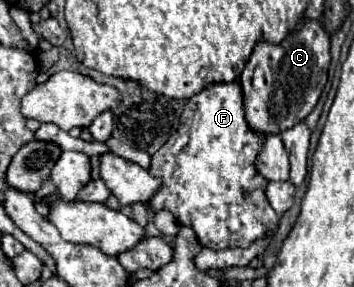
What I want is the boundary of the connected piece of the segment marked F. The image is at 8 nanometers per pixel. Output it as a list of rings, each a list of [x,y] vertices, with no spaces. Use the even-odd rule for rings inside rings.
[[[238,81],[232,83],[212,83],[206,89],[202,89],[198,95],[190,97],[186,101],[186,107],[180,117],[180,129],[166,145],[152,157],[150,173],[158,179],[162,179],[162,189],[152,197],[150,209],[160,211],[168,209],[176,215],[180,225],[192,227],[198,235],[200,245],[210,249],[226,249],[226,247],[246,247],[254,239],[264,237],[266,231],[276,229],[278,215],[274,209],[270,209],[270,203],[266,201],[266,185],[268,181],[256,171],[254,161],[258,153],[262,151],[264,137],[262,133],[256,133],[250,129],[246,117],[244,117],[244,105],[242,105],[242,87]],[[186,135],[188,143],[174,153],[174,143],[178,137]]]

